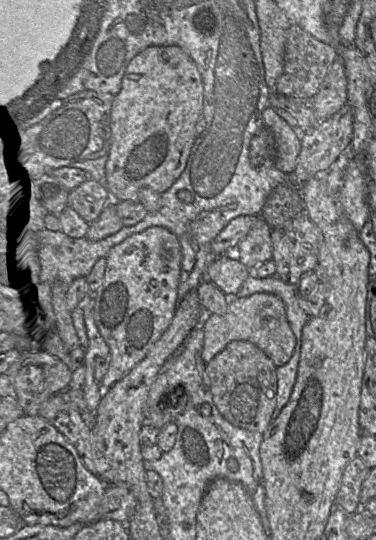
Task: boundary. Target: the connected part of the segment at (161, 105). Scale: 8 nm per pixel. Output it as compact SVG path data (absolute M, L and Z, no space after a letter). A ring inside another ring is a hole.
M151 46L137 54L128 64L121 82L121 89L115 95L111 107L110 128L111 146L105 165L105 186L113 201L138 201L138 192L143 187L148 187L159 194L163 193L175 182L183 172L192 146L197 139L195 126L204 110L204 86L201 74L192 58L178 46Z

